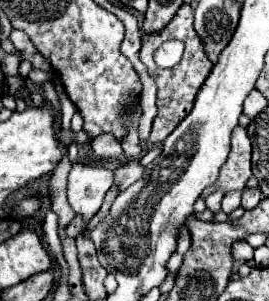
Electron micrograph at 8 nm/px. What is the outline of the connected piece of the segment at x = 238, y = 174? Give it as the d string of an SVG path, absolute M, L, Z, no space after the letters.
M235 127L231 135L231 153L225 165L221 167L219 179L203 191L203 197L207 197L213 191L235 191L245 189L247 179L251 177L251 141L247 137L247 131L243 127Z

